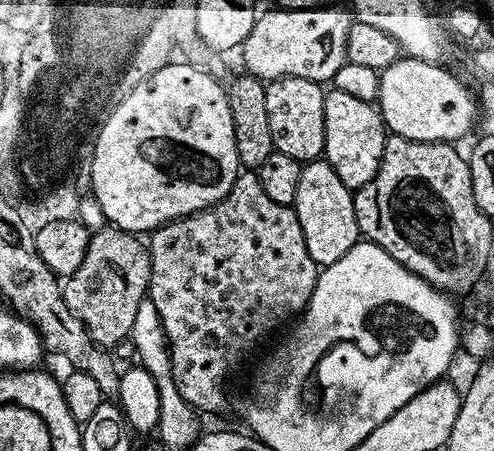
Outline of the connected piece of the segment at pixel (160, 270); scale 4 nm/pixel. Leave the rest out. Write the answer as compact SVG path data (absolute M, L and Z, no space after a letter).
M247 169L240 172L240 175L234 181L233 189L229 191L221 202L215 203L211 208L199 211L197 214L187 215L185 218L175 219L171 223L155 228L150 234L147 244L151 259L148 298L153 301L153 305L157 309L166 342L168 343L173 383L175 383L180 397L196 412L221 413L227 407L225 381L235 365L240 361L241 353L259 344L291 317L293 319L295 316L298 316L307 307L307 303L312 297L313 289L316 288L320 268L309 256L309 251L305 246L305 237L303 232L301 232L301 225L297 221L295 210L292 206L283 206L280 202L273 201L266 193L264 186L261 185L258 172Z

